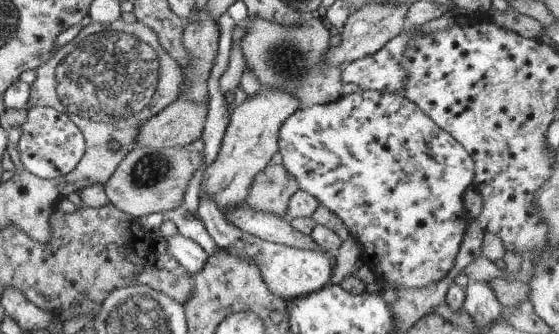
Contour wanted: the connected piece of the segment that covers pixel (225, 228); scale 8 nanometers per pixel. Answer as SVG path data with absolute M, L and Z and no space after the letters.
M208 194L199 196L196 210L215 246L226 250L230 256L236 256L236 258L242 258L250 264L256 264L266 288L286 303L294 298L302 298L302 296L308 296L310 292L320 290L330 280L333 266L324 249L302 250L301 248L266 242L266 240L260 240L248 232L242 232L236 226L232 226L230 222L226 222L223 212L216 208L216 202L212 202L212 198Z

